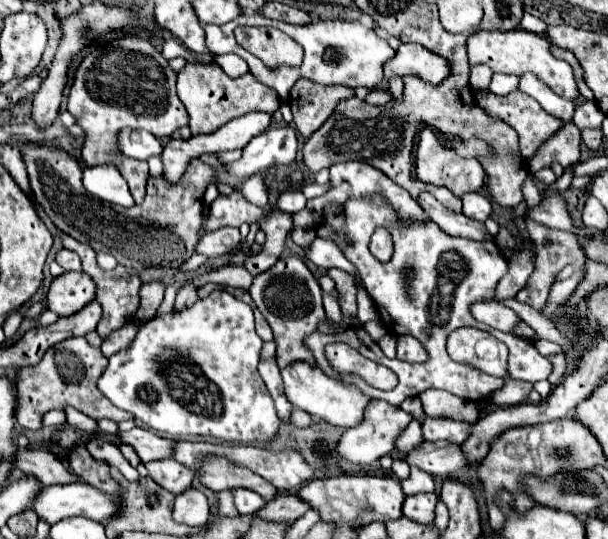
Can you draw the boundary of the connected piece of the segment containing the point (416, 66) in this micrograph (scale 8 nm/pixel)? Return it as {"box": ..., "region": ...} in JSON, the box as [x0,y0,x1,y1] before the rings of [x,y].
{"box":[384,45,448,85],"region":[[[400,45],[394,59],[384,63],[386,79],[390,79],[392,75],[418,75],[428,83],[438,85],[444,77],[448,77],[448,73],[448,61],[426,51],[422,45]]]}

